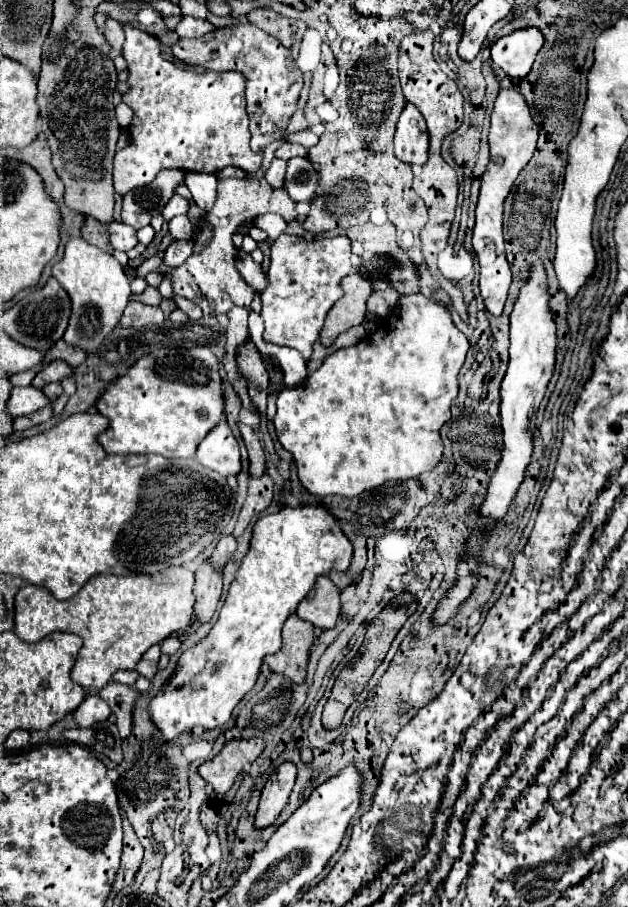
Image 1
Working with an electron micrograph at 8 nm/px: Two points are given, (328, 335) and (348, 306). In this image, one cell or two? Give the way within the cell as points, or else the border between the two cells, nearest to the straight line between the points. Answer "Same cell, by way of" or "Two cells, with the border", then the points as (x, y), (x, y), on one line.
Same cell, by way of (338, 321)

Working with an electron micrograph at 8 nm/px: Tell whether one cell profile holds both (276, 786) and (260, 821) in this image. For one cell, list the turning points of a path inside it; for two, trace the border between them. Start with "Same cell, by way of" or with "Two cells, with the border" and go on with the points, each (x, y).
Same cell, by way of (271, 804)

